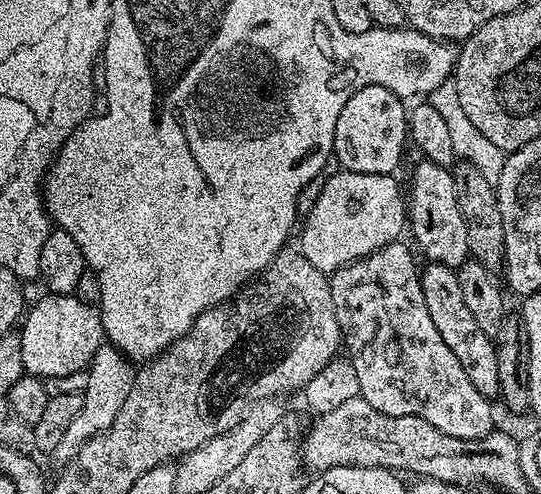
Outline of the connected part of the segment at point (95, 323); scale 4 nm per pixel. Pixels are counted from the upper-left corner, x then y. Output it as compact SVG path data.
M43 295L35 306L26 310L21 321L19 342L21 343L21 359L23 368L28 374L40 379L57 375L73 375L73 371L81 371L91 364L93 355L104 344L105 334L98 312L92 306L81 303L74 295Z

